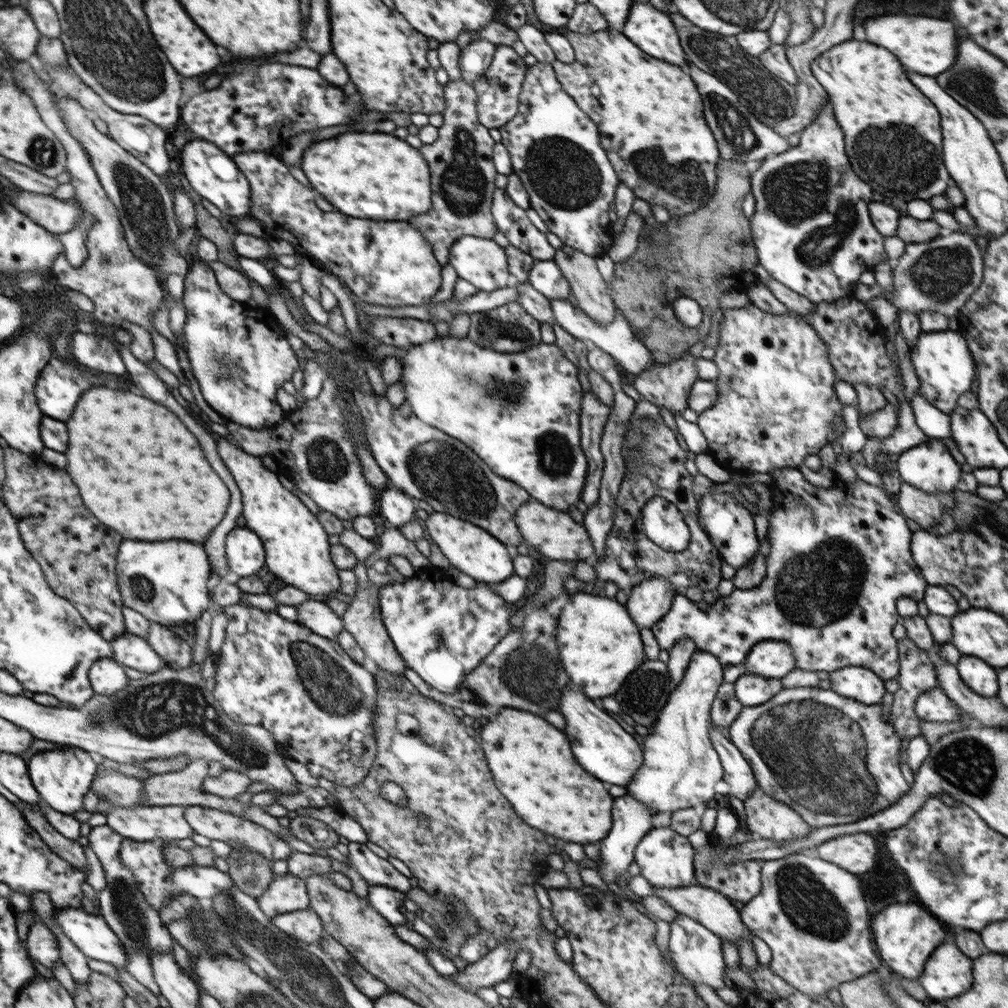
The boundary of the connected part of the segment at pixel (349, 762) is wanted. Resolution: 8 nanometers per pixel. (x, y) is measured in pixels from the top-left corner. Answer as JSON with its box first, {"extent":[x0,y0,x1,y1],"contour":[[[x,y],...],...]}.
{"extent":[212,602,378,786],"contour":[[[240,602],[232,604],[223,610],[223,613],[228,619],[226,625],[225,639],[218,653],[212,657],[215,659],[216,674],[214,697],[220,703],[222,710],[230,715],[236,722],[243,724],[252,724],[252,726],[262,726],[264,730],[268,730],[274,738],[274,742],[278,747],[287,749],[290,756],[297,759],[298,762],[308,767],[310,774],[315,777],[326,778],[330,782],[342,784],[346,786],[360,783],[368,776],[371,766],[374,764],[378,747],[376,746],[377,740],[375,737],[375,730],[373,727],[373,715],[378,700],[377,682],[366,667],[358,664],[349,658],[349,654],[344,652],[344,649],[337,643],[336,640],[330,640],[314,634],[309,628],[306,628],[302,623],[291,621],[282,618],[278,613],[264,612],[257,610],[254,607],[248,607]]]}

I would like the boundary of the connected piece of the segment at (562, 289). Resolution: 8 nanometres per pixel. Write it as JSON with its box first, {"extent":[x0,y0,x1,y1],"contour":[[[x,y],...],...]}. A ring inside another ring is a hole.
{"extent":[528,259,572,300],"contour":[[[553,259],[535,260],[530,269],[528,281],[548,300],[567,300],[572,293],[568,279],[562,274],[562,271]]]}

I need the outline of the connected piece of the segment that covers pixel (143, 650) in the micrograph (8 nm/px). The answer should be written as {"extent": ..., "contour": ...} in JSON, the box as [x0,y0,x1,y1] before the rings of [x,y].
{"extent":[110,632,166,675],"contour":[[[124,632],[123,635],[114,637],[110,643],[114,648],[113,658],[115,661],[128,666],[128,668],[135,668],[151,675],[158,669],[166,667],[166,662],[163,662],[164,658],[156,654],[147,639],[140,635]]]}

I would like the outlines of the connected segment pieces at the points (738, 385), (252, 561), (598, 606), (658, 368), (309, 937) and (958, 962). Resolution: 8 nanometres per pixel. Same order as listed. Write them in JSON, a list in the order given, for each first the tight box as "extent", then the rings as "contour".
[{"extent":[698,302,845,473],"contour":[[[750,302],[748,305],[742,308],[735,309],[723,309],[722,320],[719,322],[718,333],[720,333],[720,342],[716,346],[716,358],[713,360],[714,364],[718,367],[718,378],[714,381],[718,390],[718,402],[704,410],[699,414],[698,425],[704,436],[707,438],[709,444],[709,453],[711,453],[715,459],[715,462],[724,470],[728,472],[740,472],[740,473],[770,473],[774,469],[797,469],[802,463],[804,458],[809,454],[819,454],[821,448],[826,445],[831,446],[833,439],[841,437],[842,434],[835,433],[833,426],[837,424],[845,425],[844,418],[842,417],[843,405],[838,400],[837,395],[834,392],[834,383],[836,382],[836,372],[834,372],[834,366],[830,364],[828,360],[828,348],[826,344],[820,340],[820,335],[816,334],[816,330],[812,328],[809,322],[806,322],[802,317],[798,315],[791,315],[790,313],[785,315],[770,314],[768,311],[759,309],[754,303]]]},{"extent":[225,526,265,579],"contour":[[[238,526],[228,534],[225,555],[234,579],[256,575],[265,565],[262,539],[246,526]]]},{"extent":[556,593,645,698],"contour":[[[571,593],[560,610],[560,624],[556,632],[558,650],[562,666],[572,684],[576,684],[588,698],[604,698],[614,694],[624,678],[644,662],[645,652],[642,650],[639,626],[628,615],[623,604],[603,594]]]},{"extent":[634,352,699,416],"contour":[[[686,352],[680,359],[668,365],[657,364],[652,370],[646,370],[643,375],[634,378],[634,388],[646,401],[668,409],[674,416],[681,414],[688,407],[688,393],[692,385],[699,379],[696,368],[697,360],[698,358]]]},{"extent":[270,907,325,942],"contour":[[[310,907],[279,914],[270,920],[287,935],[304,942],[316,942],[325,935],[323,922]]]},{"extent":[920,942,972,999],"contour":[[[944,942],[928,958],[928,966],[920,978],[922,988],[933,999],[954,998],[972,986],[972,960],[954,944]]]}]

